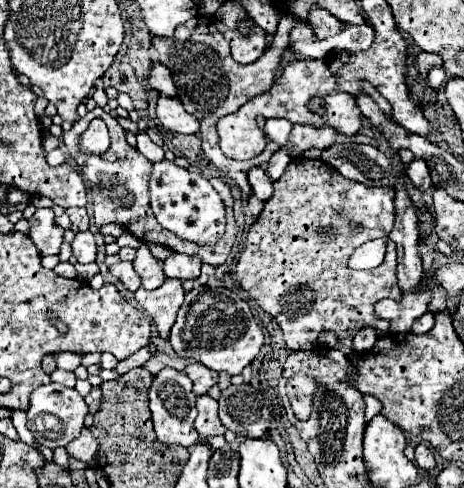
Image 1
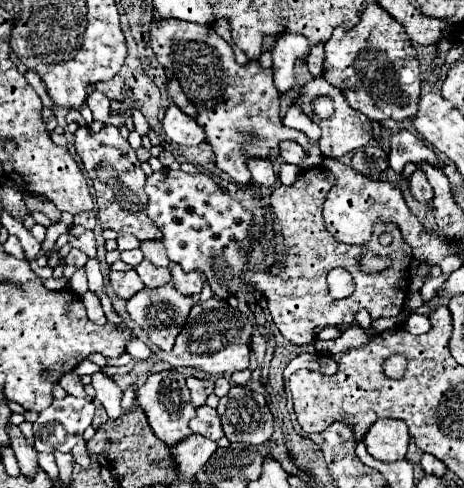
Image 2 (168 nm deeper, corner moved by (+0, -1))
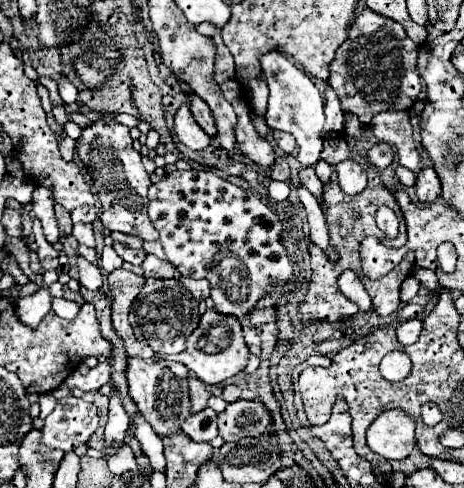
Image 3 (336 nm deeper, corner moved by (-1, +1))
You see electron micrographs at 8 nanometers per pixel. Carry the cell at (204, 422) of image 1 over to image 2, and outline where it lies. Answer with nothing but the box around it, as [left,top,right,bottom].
[190,406,224,440]

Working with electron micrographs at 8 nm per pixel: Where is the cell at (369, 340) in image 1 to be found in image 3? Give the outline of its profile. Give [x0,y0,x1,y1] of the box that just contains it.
[337,270,371,312]

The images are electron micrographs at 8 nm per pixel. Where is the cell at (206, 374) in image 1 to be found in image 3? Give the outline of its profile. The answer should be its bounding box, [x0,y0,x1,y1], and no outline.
[189,378,221,412]

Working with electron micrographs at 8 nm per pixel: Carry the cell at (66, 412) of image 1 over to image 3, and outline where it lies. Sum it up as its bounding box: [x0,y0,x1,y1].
[41,394,97,452]

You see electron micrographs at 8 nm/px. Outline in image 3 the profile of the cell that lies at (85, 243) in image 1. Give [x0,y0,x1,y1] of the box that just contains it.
[73,224,95,248]

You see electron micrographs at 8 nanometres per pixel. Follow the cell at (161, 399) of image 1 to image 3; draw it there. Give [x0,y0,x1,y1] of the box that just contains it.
[127,360,191,438]

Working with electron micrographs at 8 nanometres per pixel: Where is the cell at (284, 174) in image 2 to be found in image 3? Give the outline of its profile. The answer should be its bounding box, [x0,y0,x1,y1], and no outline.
[297,186,337,260]

